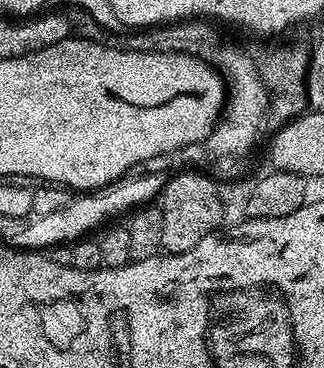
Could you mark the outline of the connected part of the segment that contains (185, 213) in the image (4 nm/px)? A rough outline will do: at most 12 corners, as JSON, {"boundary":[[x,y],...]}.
{"boundary":[[168,177],[159,195],[161,244],[189,252],[223,222],[220,183]]}

